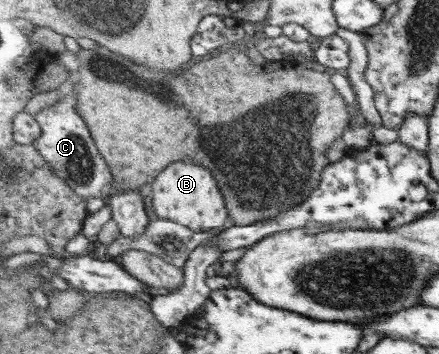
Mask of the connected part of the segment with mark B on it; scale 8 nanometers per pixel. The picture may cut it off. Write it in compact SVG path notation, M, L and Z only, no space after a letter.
M194 160L170 164L154 179L152 194L151 203L156 216L183 224L188 232L206 232L212 228L220 228L231 218L225 194L213 172Z

